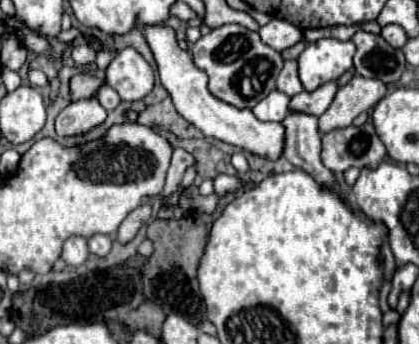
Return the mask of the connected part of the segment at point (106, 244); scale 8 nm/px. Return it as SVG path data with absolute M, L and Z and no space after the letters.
M93 235L93 237L87 239L87 245L89 245L89 251L91 251L93 255L103 257L103 255L107 255L109 249L111 249L111 239L109 239L109 235Z

